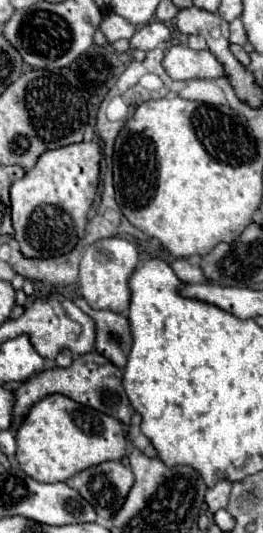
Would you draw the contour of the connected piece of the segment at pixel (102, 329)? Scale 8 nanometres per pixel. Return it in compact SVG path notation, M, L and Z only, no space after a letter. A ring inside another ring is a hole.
M82 297L76 299L76 305L96 323L96 351L124 369L132 345L130 321L114 311L96 311Z

